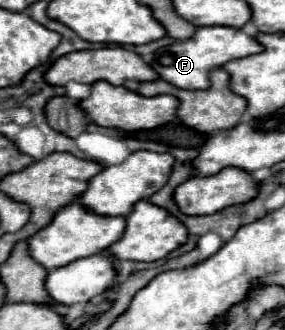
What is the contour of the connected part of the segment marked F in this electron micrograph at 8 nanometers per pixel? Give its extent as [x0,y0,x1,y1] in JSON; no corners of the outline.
[145,26,263,90]

